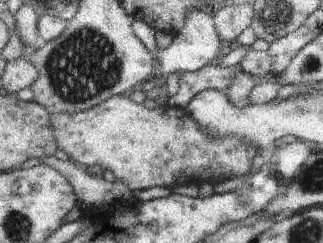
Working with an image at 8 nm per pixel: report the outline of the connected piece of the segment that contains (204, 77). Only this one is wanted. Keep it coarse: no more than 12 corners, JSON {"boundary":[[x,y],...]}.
{"boundary":[[215,62],[177,72],[178,90],[166,105],[182,109],[199,91],[223,92],[238,64]]}

